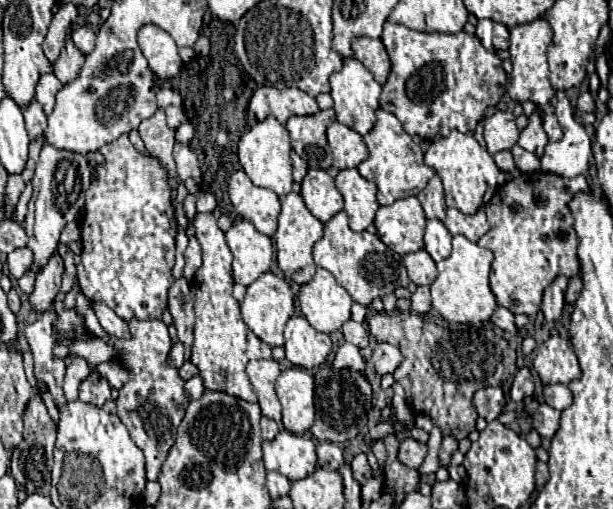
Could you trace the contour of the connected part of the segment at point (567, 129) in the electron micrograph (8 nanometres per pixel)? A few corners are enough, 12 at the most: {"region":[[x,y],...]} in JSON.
{"region":[[556,92],[564,136],[548,144],[542,172],[564,178],[588,170],[590,138],[574,120],[566,92]]}

